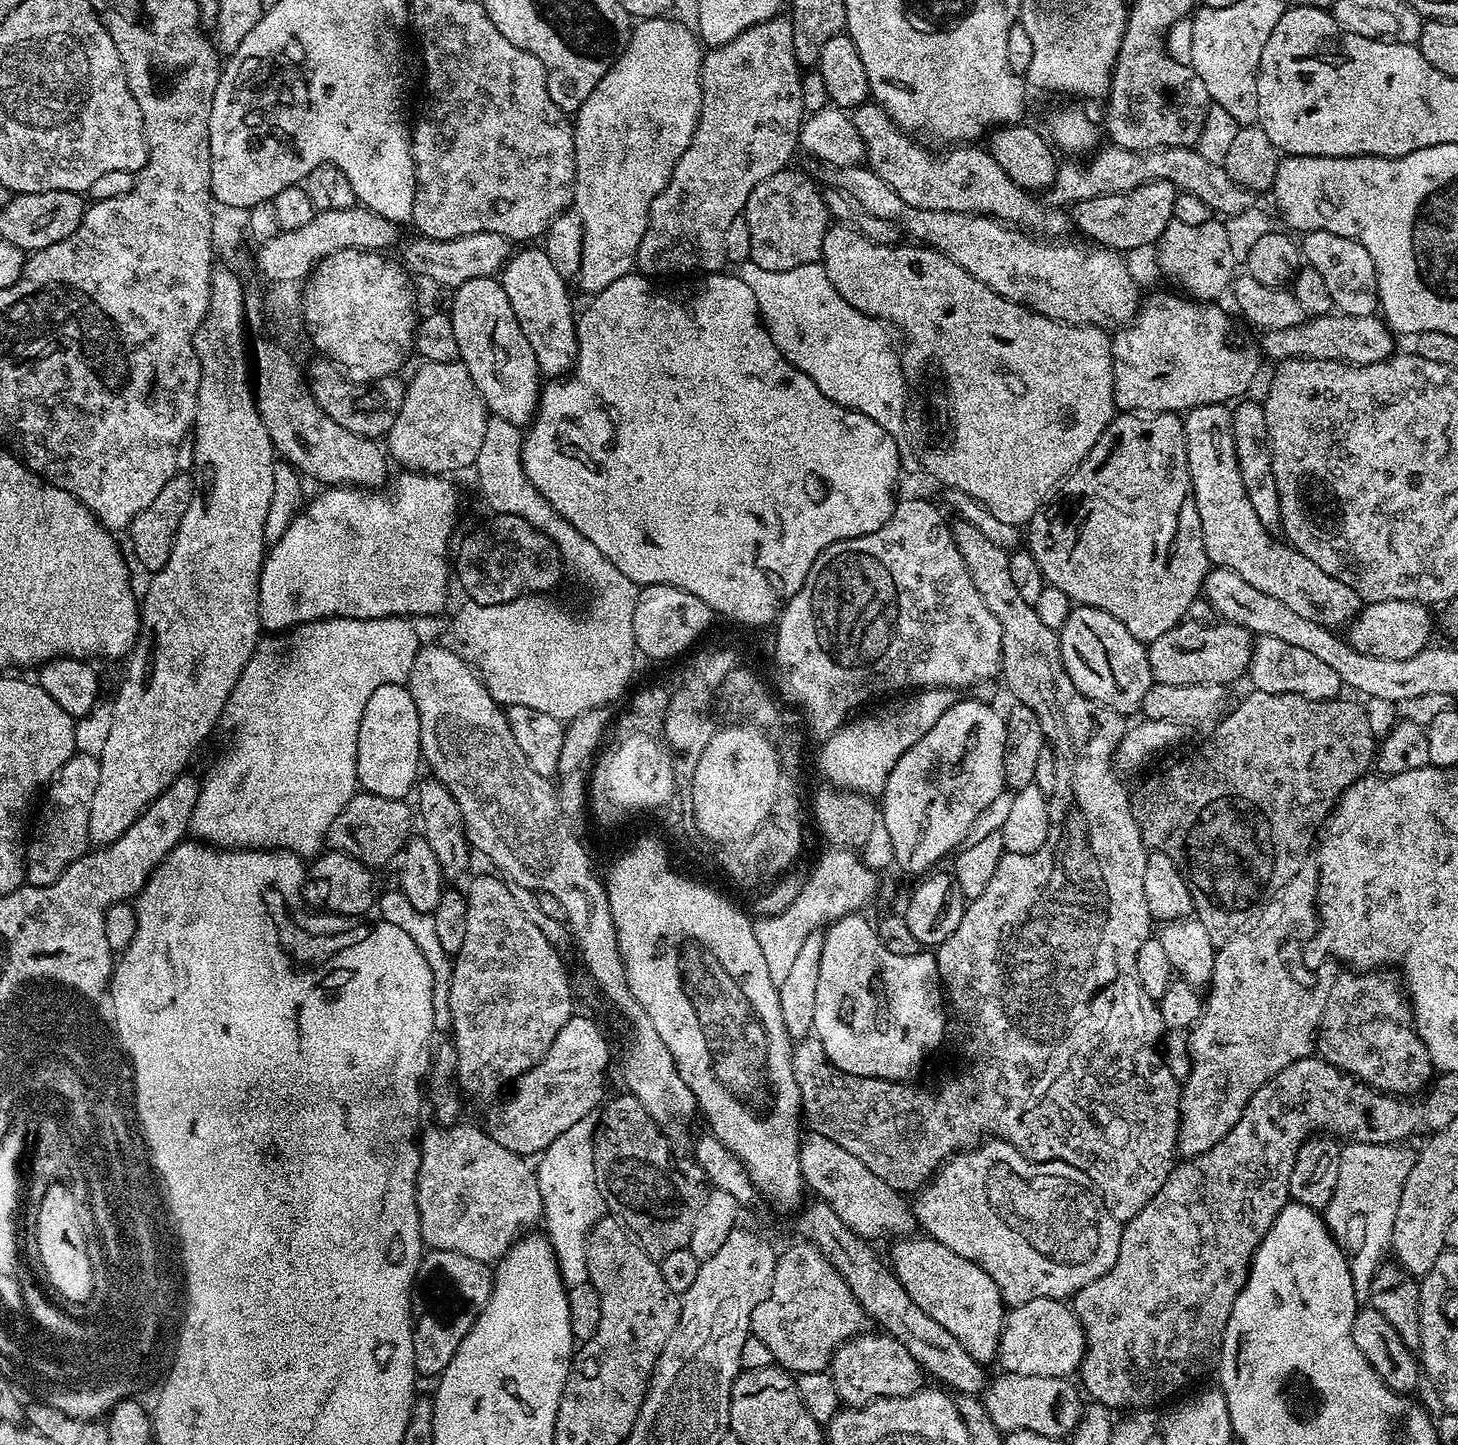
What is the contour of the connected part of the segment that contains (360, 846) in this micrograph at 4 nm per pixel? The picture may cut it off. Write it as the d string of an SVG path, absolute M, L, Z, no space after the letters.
M363 790L357 791L334 818L334 822L330 822L326 837L327 847L333 852L352 856L357 862L376 870L379 864L394 859L396 855L399 857L404 845L413 835L414 808L408 803L407 799L382 798Z

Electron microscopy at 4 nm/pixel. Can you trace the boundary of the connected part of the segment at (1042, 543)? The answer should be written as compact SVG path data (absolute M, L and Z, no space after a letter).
M1121 411L1113 416L1106 430L1102 430L1098 442L1094 442L1094 446L1086 454L1086 458L1082 458L1080 465L1062 481L1055 500L1056 505L1049 512L1047 512L1047 507L1040 507L1026 525L1026 544L1028 540L1028 548L1032 551L1033 558L1036 559L1035 567L1049 585L1062 590L1073 605L1106 610L1106 614L1118 618L1118 622L1122 622L1122 626L1126 626L1126 630L1130 630L1130 634L1134 634L1134 638L1142 642L1162 638L1166 630L1170 630L1189 615L1188 607L1195 602L1196 596L1198 600L1201 595L1204 580L1210 571L1210 561L1202 538L1202 522L1198 518L1196 499L1192 497L1192 479L1188 474L1186 462L1184 422L1177 413L1137 414Z

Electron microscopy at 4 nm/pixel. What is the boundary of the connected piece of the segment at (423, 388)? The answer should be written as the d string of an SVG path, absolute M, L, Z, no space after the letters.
M429 360L423 367L424 380L416 380L405 387L402 410L398 410L398 418L394 418L394 426L390 426L386 437L387 455L396 459L401 469L413 472L452 474L448 472L471 469L478 458L478 450L482 450L490 415L482 394L459 360Z

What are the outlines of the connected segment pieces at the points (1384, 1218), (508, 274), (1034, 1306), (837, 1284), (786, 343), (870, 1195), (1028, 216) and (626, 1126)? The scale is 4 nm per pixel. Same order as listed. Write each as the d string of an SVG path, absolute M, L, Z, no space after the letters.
M1400 1142L1345 1143L1340 1150L1336 1185L1328 1207L1322 1212L1325 1224L1344 1251L1344 1257L1350 1266L1350 1282L1354 1282L1354 1294L1360 1302L1371 1297L1372 1275L1380 1268L1392 1242L1398 1202L1402 1198L1404 1183L1414 1159L1414 1152L1404 1147L1408 1146Z
M543 247L521 248L524 248L521 252L520 249L513 251L508 257L508 263L504 265L498 279L506 290L506 298L510 298L510 306L514 306L518 326L522 334L526 334L526 342L530 342L530 350L534 350L534 358L541 373L548 378L560 378L571 372L578 350L572 300L564 285L567 284L566 278L554 270L554 262L550 262Z
M1034 1298L1025 1304L1015 1305L1005 1315L998 1353L998 1364L1001 1364L1001 1369L1004 1372L1026 1374L1027 1376L1063 1376L1068 1378L1079 1369L1083 1356L1084 1331L1067 1303L1051 1298Z
M799 1242L800 1244L792 1244L785 1252L781 1251L776 1258L776 1269L774 1270L774 1282L770 1286L770 1294L766 1294L766 1298L762 1302L758 1302L758 1306L754 1310L752 1315L752 1330L751 1335L758 1337L762 1342L770 1348L770 1352L773 1355L774 1361L777 1365L792 1374L799 1374L802 1372L822 1372L825 1371L831 1365L832 1356L836 1352L837 1348L841 1344L851 1340L853 1336L857 1335L859 1326L863 1320L866 1320L866 1313L861 1308L859 1302L854 1298L854 1294L849 1290L848 1283L839 1276L836 1272L836 1267L824 1257L819 1250L816 1249L815 1244L811 1242Z
M749 258L739 265L738 275L750 290L754 290L754 298L760 307L762 323L768 329L774 346L787 360L802 374L806 374L836 404L844 408L852 408L855 412L866 414L866 418L874 418L882 430L886 430L894 438L900 455L900 466L905 473L921 471L918 458L912 453L908 445L906 431L906 417L908 415L908 385L904 379L904 370L901 364L901 353L892 345L892 336L889 329L877 317L867 316L860 312L830 282L823 263L798 266L794 270L762 270Z
M805 1135L800 1142L800 1169L804 1175L805 1185L809 1189L813 1188L816 1191L815 1195L819 1199L825 1200L834 1210L834 1214L838 1214L838 1218L842 1218L842 1222L846 1222L846 1226L859 1236L903 1238L917 1231L918 1225L912 1214L912 1204L904 1201L907 1199L896 1189L886 1182L882 1182L882 1178L878 1178L878 1174L874 1174L874 1170L866 1170L866 1166L862 1166L862 1162L858 1162L858 1158L854 1158L854 1154L850 1154L850 1150L842 1150L842 1146L838 1146L838 1142L825 1136Z
M875 102L860 105L851 113L851 118L864 143L867 167L878 174L878 178L882 178L882 182L902 198L902 202L918 210L974 212L991 216L1002 224L1044 238L1051 237L1051 232L1064 232L1070 228L1067 211L1049 206L1025 188L1019 188L983 147L952 146L940 150L940 153L931 152L919 144L919 139L896 125L886 110Z
M623 1095L609 1099L599 1109L592 1139L594 1174L605 1209L624 1221L624 1227L646 1255L663 1258L670 1250L688 1247L690 1234L694 1234L694 1218L702 1210L706 1181L695 1167L687 1168L672 1153L661 1125L650 1118L643 1102L637 1096Z

